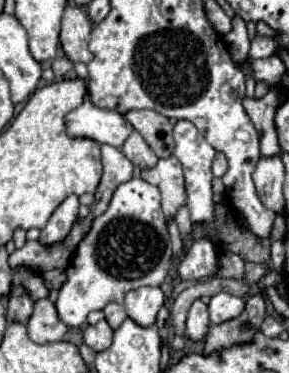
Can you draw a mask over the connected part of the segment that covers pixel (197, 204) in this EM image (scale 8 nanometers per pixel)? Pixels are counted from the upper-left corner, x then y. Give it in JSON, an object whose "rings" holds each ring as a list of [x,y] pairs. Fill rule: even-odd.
{"rings":[[[178,121],[174,125],[174,155],[178,157],[178,161],[184,167],[184,177],[186,177],[186,193],[188,193],[188,209],[190,209],[190,217],[194,223],[206,223],[212,221],[212,211],[214,211],[214,203],[212,203],[212,159],[216,155],[214,147],[210,147],[210,143],[206,143],[204,135],[190,123],[190,121]]]}

